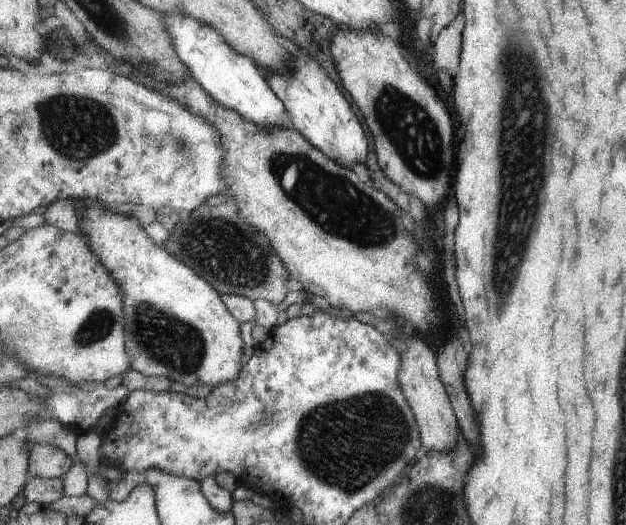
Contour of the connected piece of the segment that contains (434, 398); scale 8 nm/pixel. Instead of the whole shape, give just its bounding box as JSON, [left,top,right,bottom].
[398,335,462,453]

